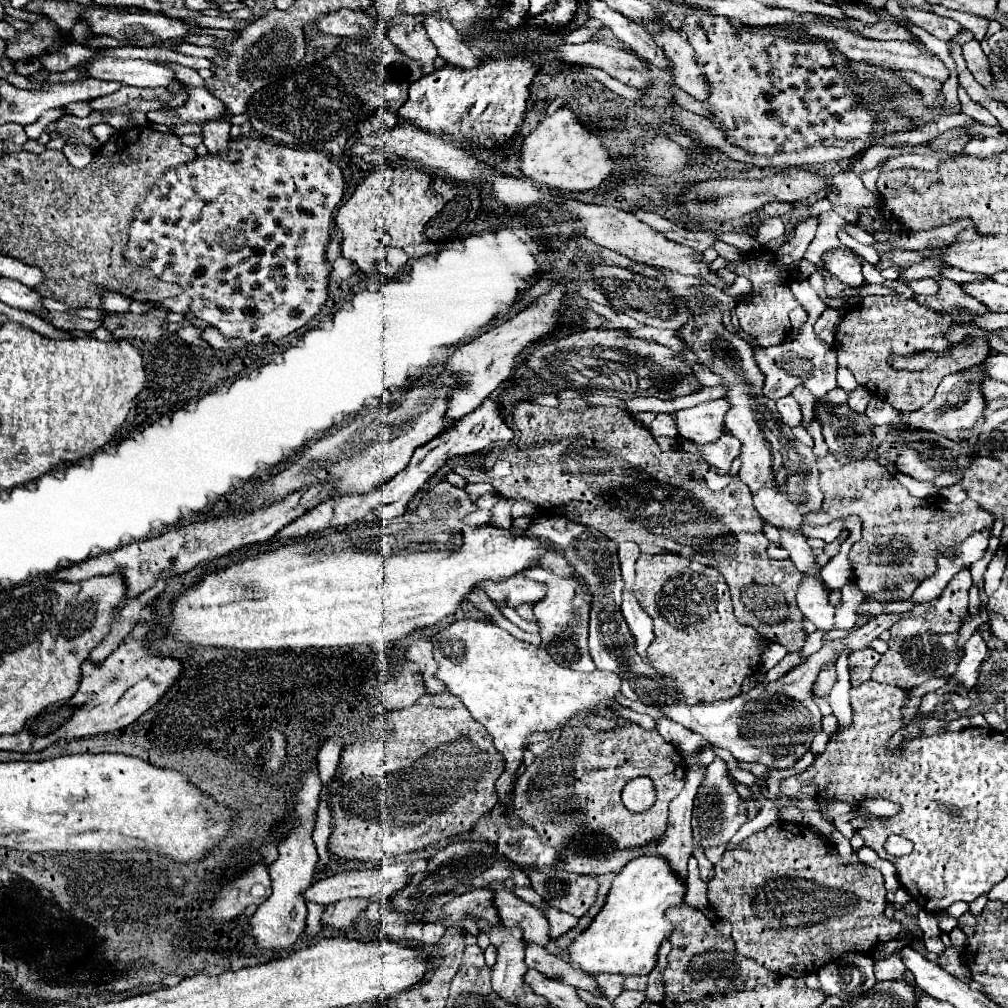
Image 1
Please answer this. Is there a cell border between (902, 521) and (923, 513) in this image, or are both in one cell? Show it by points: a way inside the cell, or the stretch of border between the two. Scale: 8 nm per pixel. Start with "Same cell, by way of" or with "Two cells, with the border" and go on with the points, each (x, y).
Same cell, by way of (911, 517)

